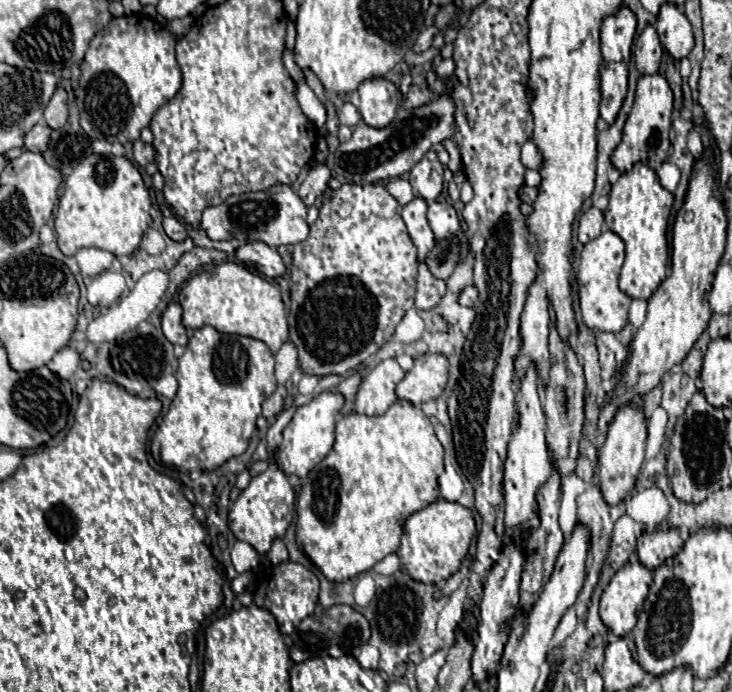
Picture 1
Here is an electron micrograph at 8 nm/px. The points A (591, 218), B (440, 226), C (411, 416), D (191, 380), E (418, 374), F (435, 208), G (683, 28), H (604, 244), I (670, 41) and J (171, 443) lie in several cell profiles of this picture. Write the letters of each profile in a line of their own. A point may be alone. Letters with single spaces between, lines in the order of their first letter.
A
B F
C
D J
E
G I
H

